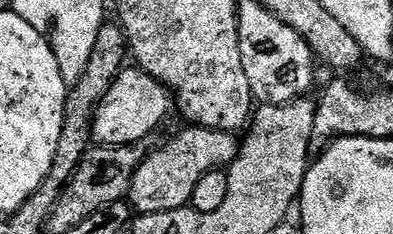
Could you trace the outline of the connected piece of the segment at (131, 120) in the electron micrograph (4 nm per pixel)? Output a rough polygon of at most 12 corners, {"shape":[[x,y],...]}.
{"shape":[[125,68],[96,105],[98,146],[143,143],[173,106],[169,90]]}

